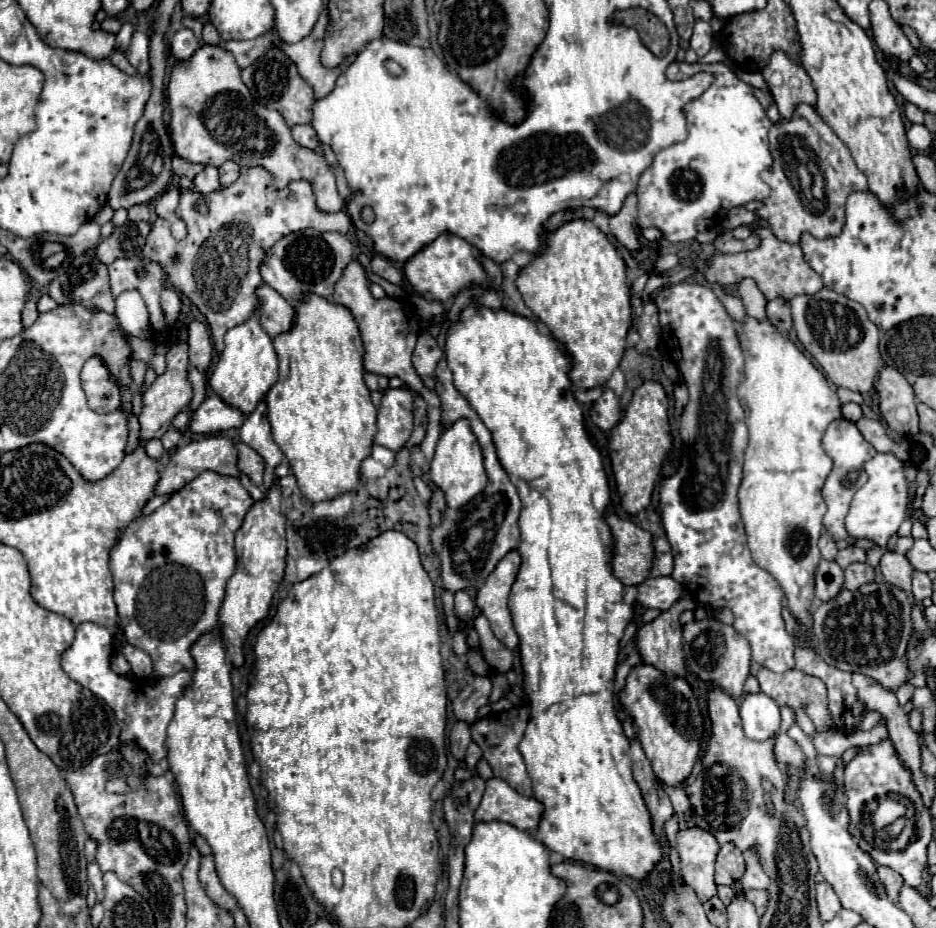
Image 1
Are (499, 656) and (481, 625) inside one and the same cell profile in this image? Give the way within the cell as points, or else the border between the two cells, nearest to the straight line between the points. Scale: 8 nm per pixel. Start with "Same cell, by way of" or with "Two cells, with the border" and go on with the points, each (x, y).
Same cell, by way of (488, 644)

